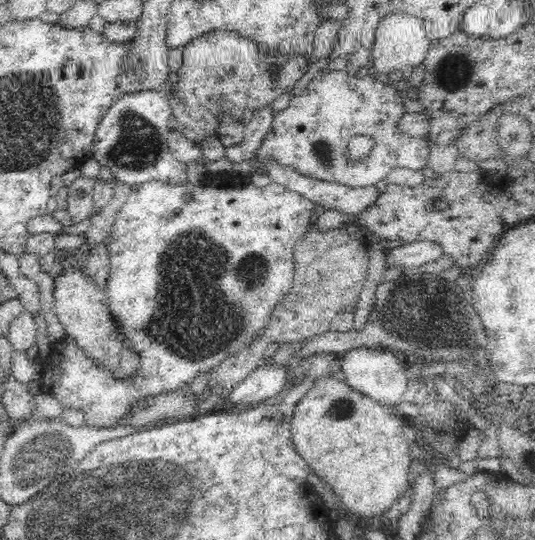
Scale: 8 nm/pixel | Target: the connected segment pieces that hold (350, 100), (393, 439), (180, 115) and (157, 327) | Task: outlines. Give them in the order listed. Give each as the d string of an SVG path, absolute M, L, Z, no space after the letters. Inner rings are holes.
M345 70L320 72L308 82L308 86L298 96L290 99L288 108L274 114L267 136L255 152L255 157L259 160L257 164L275 160L278 164L291 166L300 174L311 176L316 180L337 182L352 188L375 186L377 182L387 178L387 174L394 168L424 170L428 167L430 144L426 139L410 137L398 129L397 122L404 113L406 112L402 107L398 90L392 88L388 80L382 81L380 76L373 72L365 72L359 76L350 76ZM359 135L374 138L374 148L368 157L354 166L348 164L348 142Z
M323 376L314 380L312 387L306 394L300 399L295 405L294 414L291 420L291 439L293 440L296 452L306 460L308 467L311 469L311 473L316 476L320 476L330 488L332 492L336 492L340 496L340 502L344 504L341 506L342 509L347 509L350 512L356 512L360 514L362 518L370 517L382 517L384 512L388 510L394 504L394 501L400 499L402 495L407 491L409 482L409 472L414 463L410 460L410 445L404 437L404 427L406 425L405 419L402 418L401 414L396 410L389 412L389 408L380 404L376 400L362 394L361 392L355 391L352 387L348 386L340 376Z
M222 30L204 33L185 44L181 62L173 93L166 96L171 106L167 126L171 134L178 132L195 143L218 136L220 114L229 114L232 120L242 120L244 110L271 106L278 96L291 90L310 64L305 56L267 52L260 43L236 32L224 33Z
M232 173L219 175L210 174L201 180L200 184L192 185L188 181L183 184L175 184L160 180L150 180L144 184L133 187L128 200L122 205L120 212L111 228L111 241L107 245L110 251L110 270L108 282L104 288L107 304L111 308L112 318L117 324L117 332L123 336L123 340L129 342L129 347L139 356L138 366L129 379L118 379L110 369L100 367L94 359L90 359L70 336L64 336L59 342L52 344L51 351L42 365L40 376L41 388L55 396L62 403L64 409L72 409L83 412L84 424L92 428L117 427L120 418L136 404L137 400L148 396L158 396L164 392L178 390L180 386L186 387L196 376L211 371L218 364L222 364L226 358L230 358L242 348L250 346L256 338L262 336L264 328L268 326L270 314L278 302L284 300L284 296L290 292L294 281L294 248L296 242L310 230L313 224L314 203L298 192L290 190L280 184L270 183L265 187L256 187L248 178L235 176ZM184 194L190 196L190 200L184 201Z

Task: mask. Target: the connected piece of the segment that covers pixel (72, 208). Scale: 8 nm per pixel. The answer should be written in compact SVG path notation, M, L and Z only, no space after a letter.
M82 176L69 186L67 212L74 224L84 220L91 213L94 184L96 184L96 178Z

